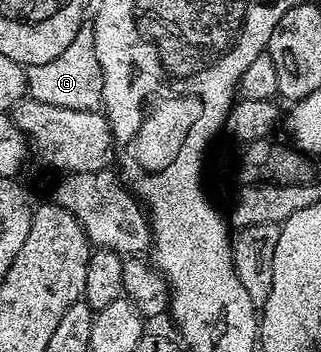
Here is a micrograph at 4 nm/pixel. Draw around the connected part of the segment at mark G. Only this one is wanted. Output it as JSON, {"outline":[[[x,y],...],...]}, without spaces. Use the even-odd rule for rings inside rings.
{"outline":[[[83,21],[71,45],[58,58],[48,63],[29,64],[25,69],[27,93],[31,99],[85,112],[95,111],[101,105],[103,74],[96,58],[93,21]]]}

